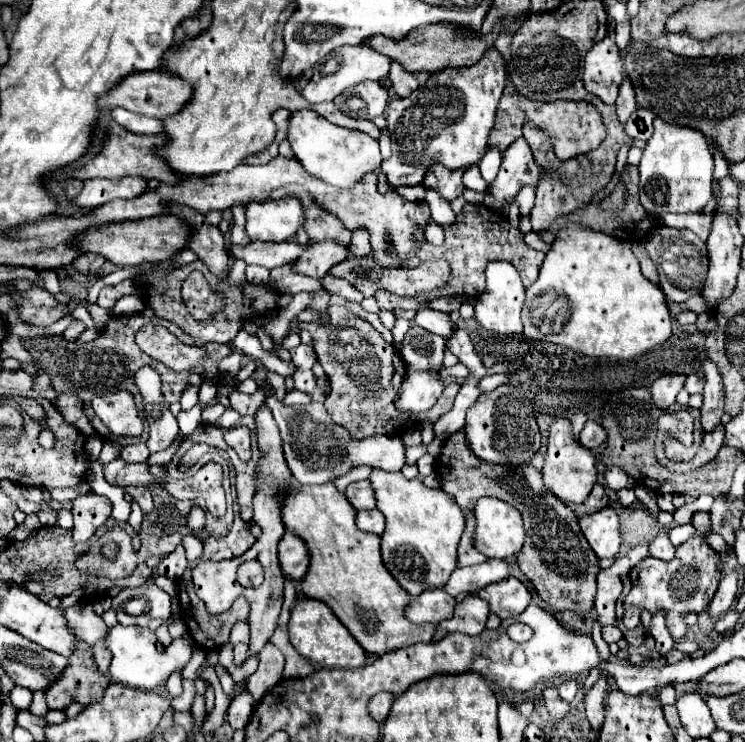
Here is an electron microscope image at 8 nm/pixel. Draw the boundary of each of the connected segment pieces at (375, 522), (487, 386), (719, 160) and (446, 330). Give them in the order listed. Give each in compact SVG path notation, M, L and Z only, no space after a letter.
M360 509L356 511L356 527L362 531L370 531L382 535L384 531L384 515L378 509Z
M509 374L490 375L490 377L484 377L484 379L478 381L478 389L480 389L480 393L492 391L492 389L496 389L502 383L510 383L510 379L512 379L512 375Z
M716 151L714 153L714 161L716 161L716 169L714 169L714 183L712 183L712 191L716 193L718 191L718 181L722 179L722 177L726 177L728 175L728 161Z
M424 309L424 311L418 311L414 323L422 329L428 329L430 333L436 333L444 339L450 339L454 335L454 331L458 329L456 323L452 323L450 315L444 313L444 311L434 311L434 309Z

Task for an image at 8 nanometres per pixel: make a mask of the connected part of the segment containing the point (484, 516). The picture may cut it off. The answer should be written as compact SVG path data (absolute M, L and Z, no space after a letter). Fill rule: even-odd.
M482 497L474 509L474 517L474 547L488 559L508 559L522 549L524 525L512 505Z

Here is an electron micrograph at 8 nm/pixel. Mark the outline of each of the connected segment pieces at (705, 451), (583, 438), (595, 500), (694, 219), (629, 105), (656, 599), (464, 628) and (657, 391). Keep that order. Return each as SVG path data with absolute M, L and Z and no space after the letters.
M718 425L716 431L704 431L702 443L700 443L700 447L698 447L698 453L696 453L694 459L692 459L694 467L712 461L712 459L718 455L720 447L722 447L722 439L724 439L724 427L722 427L722 425Z
M588 421L580 433L580 443L588 449L596 449L606 441L606 433L604 427L598 425L596 421Z
M600 483L594 485L592 493L588 495L588 499L584 503L576 503L576 505L568 505L574 513L580 513L580 515L586 515L586 513L596 513L600 511L602 507L608 505L608 495L604 491L604 487Z
M706 211L706 213L690 213L690 215L670 215L668 219L662 219L662 221L670 227L686 227L694 231L702 241L706 241L710 233L712 213Z
M628 79L622 81L620 85L620 93L616 99L616 115L620 119L620 123L624 125L628 121L628 117L632 115L632 111L636 109L636 99L634 99L634 89L632 83Z
M694 513L692 523L696 527L696 535L690 537L686 543L676 547L676 557L672 561L660 561L654 557L648 557L644 561L640 561L632 571L630 571L630 579L632 579L632 591L628 593L628 597L624 599L624 625L628 629L634 629L640 621L640 607L648 609L650 613L656 609L664 609L668 613L668 631L672 635L674 641L680 641L686 635L686 625L682 621L684 613L702 613L706 611L706 607L710 605L718 583L720 583L720 573L722 573L722 565L720 565L720 557L718 553L708 547L702 537L700 531L708 531L710 529L710 517L708 513Z
M470 593L466 595L454 609L454 617L440 621L438 627L446 629L448 633L466 633L466 635L478 635L486 627L488 619L488 603L480 599L478 595Z
M672 373L672 375L658 377L650 387L650 393L652 393L652 399L654 399L656 407L666 411L674 403L674 399L676 399L676 395L682 387L684 387L684 375L674 375Z

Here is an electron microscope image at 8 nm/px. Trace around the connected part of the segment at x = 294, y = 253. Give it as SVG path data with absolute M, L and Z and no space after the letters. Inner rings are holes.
M252 241L248 245L230 245L228 255L230 259L242 259L248 265L262 265L268 269L280 267L284 263L296 261L302 255L304 247L300 247L296 241L284 241L284 243L264 243L264 241Z

